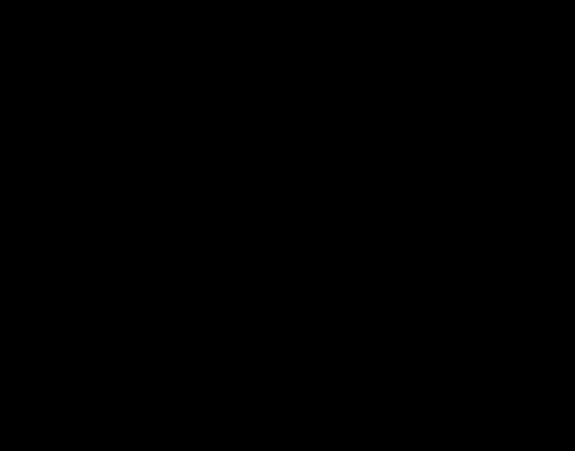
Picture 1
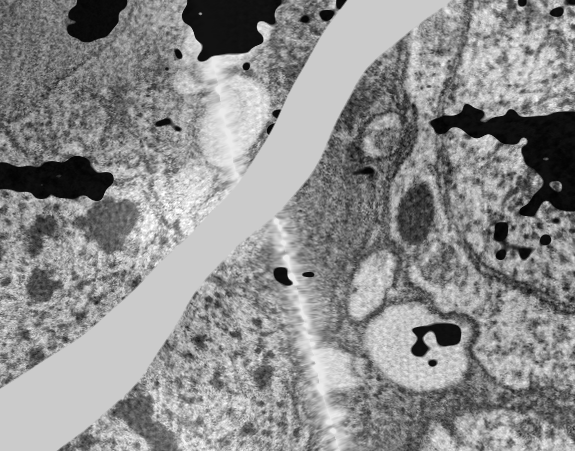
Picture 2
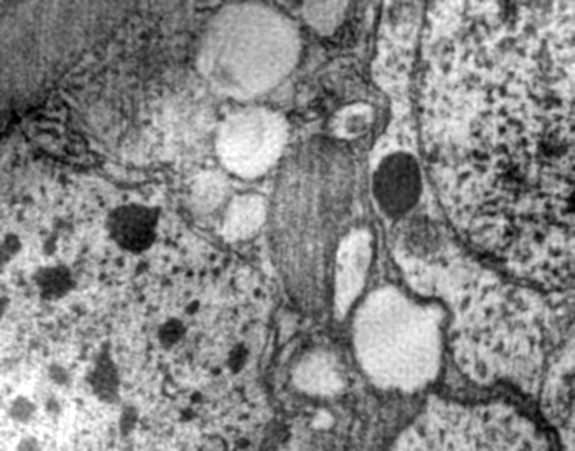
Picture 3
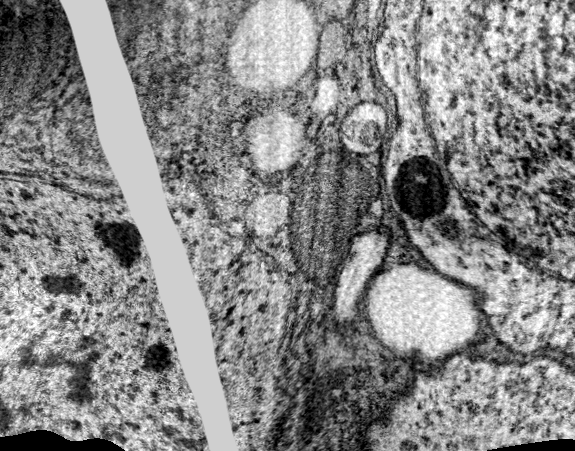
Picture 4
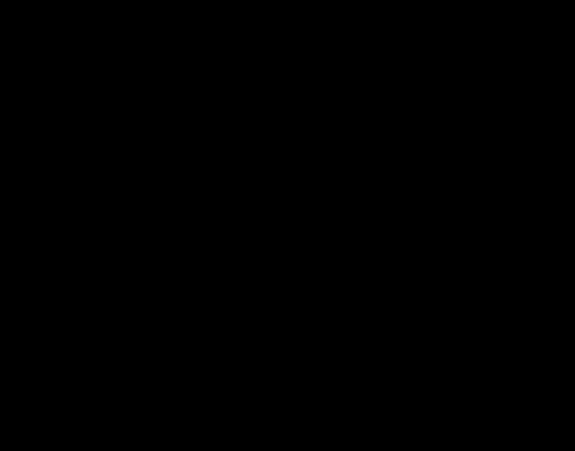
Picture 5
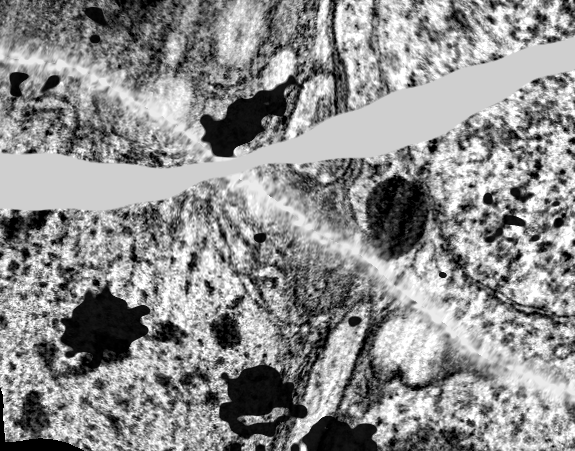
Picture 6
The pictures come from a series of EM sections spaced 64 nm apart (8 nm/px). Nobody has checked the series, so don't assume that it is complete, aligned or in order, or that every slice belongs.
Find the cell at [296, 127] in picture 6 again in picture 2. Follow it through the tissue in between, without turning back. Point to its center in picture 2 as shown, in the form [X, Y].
[385, 136]

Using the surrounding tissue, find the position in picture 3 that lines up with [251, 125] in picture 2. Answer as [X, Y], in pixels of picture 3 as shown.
[273, 149]

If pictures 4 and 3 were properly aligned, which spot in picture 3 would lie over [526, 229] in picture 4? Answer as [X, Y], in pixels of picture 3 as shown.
[489, 230]

